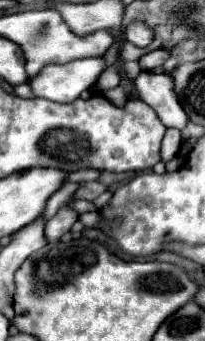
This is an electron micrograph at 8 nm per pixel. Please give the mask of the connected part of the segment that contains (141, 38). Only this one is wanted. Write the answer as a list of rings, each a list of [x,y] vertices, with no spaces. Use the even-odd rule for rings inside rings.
[[[133,23],[127,27],[127,39],[137,47],[147,47],[153,41],[153,31],[143,23]]]

